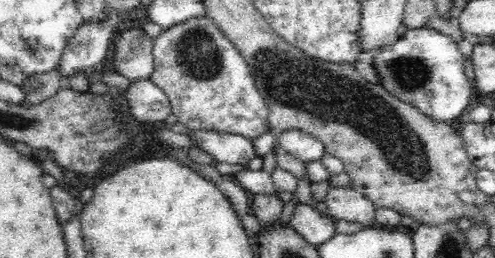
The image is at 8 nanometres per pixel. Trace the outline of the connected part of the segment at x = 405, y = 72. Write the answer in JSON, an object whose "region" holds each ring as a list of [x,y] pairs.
{"region":[[[428,27],[409,29],[397,43],[381,47],[380,53],[372,58],[372,67],[379,75],[377,85],[395,94],[401,101],[413,103],[429,118],[453,121],[467,109],[474,83],[469,81],[463,68],[466,57],[460,52],[458,43],[449,36]]]}

